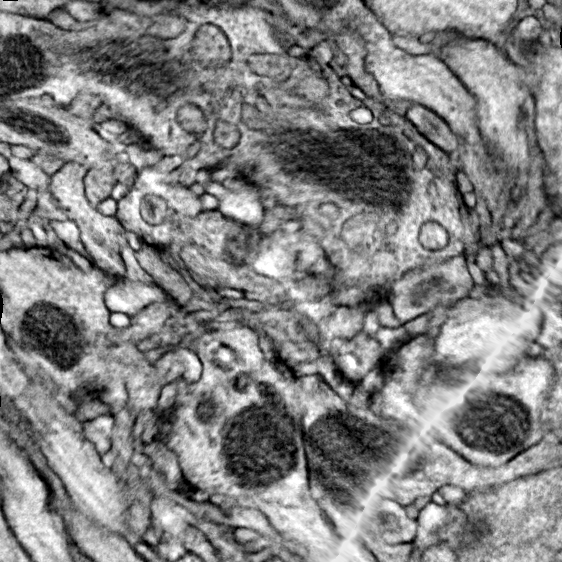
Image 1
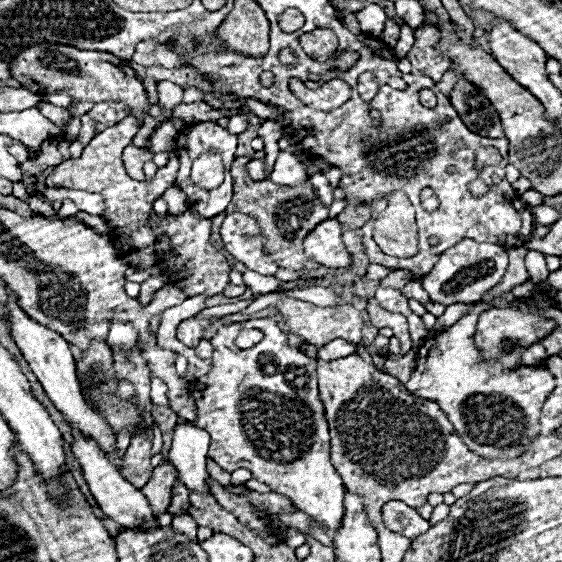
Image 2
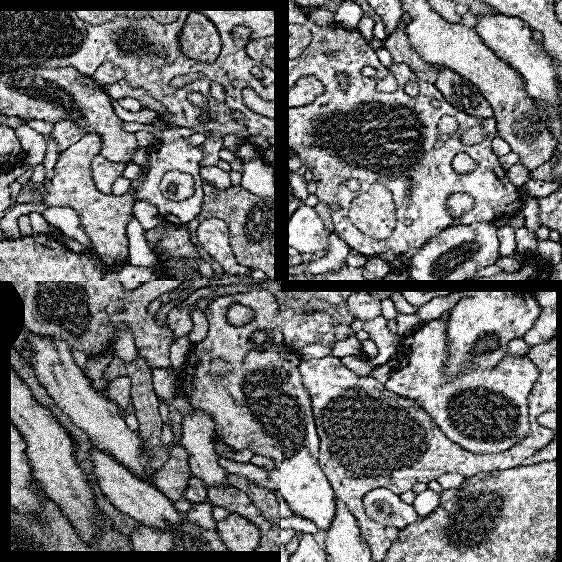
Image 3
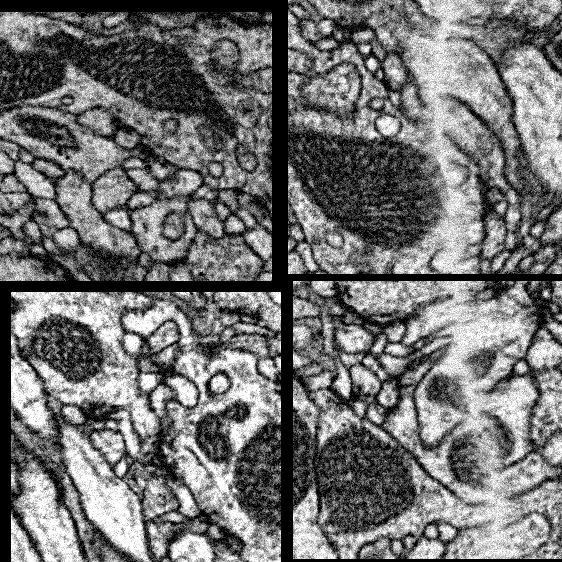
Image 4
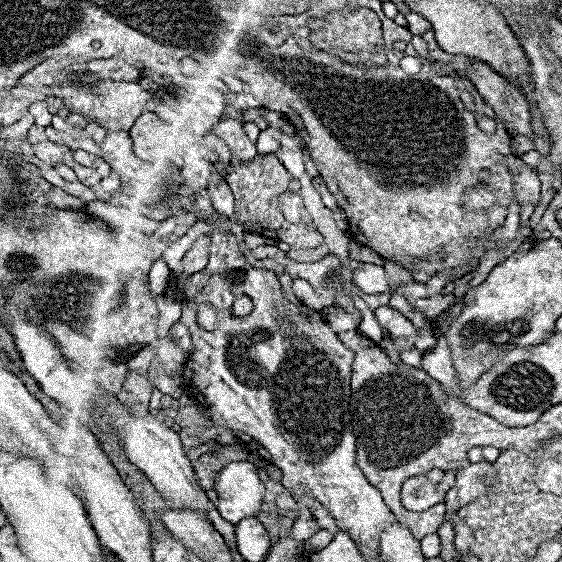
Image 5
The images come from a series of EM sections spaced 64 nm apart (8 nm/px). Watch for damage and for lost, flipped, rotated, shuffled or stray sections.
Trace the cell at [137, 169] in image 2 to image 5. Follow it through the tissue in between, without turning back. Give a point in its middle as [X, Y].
[151, 136]

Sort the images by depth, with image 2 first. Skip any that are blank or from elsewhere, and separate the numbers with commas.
2, 3, 1, 4, 5

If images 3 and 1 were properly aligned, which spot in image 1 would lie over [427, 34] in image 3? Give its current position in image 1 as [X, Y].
[392, 70]

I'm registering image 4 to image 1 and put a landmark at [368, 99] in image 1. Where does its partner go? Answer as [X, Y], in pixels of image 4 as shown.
[400, 103]

